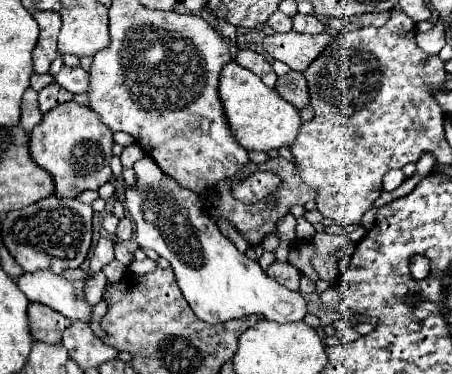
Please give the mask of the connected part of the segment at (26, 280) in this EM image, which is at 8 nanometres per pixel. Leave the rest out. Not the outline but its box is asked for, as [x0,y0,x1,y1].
[16,269,92,323]

